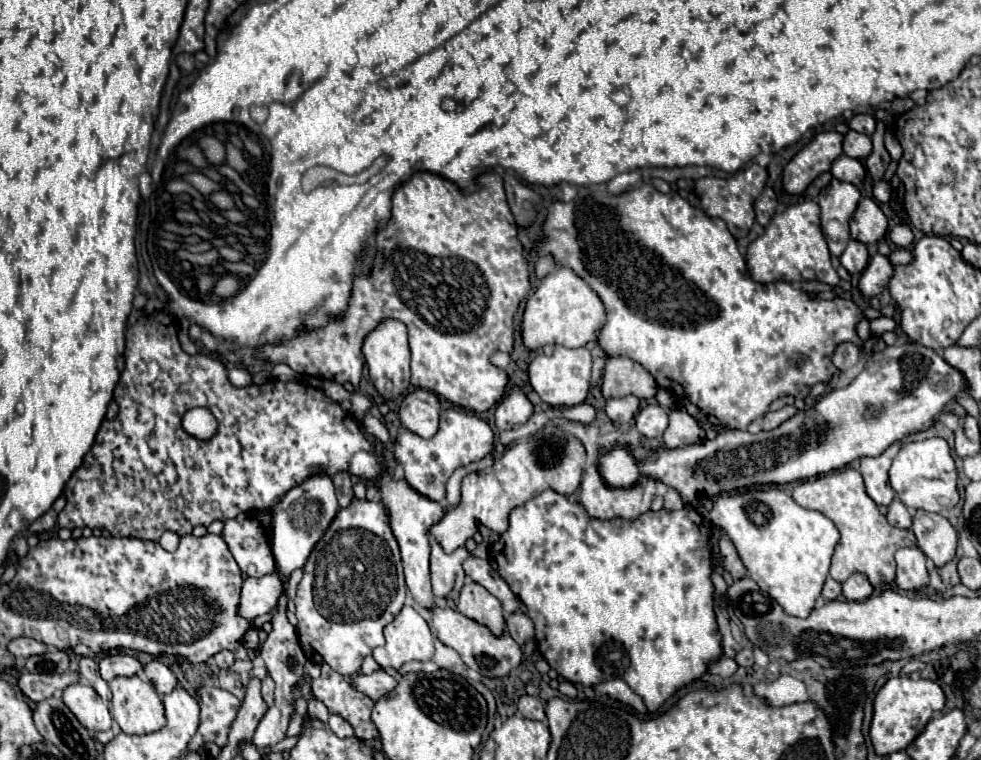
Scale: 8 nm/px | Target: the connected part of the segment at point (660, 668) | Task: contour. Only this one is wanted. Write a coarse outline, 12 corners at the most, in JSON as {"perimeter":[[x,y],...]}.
{"perimeter":[[543,490],[501,578],[563,678],[654,713],[721,656],[711,524]]}

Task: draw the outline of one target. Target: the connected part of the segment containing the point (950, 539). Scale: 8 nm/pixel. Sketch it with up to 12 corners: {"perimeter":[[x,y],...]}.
{"perimeter":[[917,510],[917,546],[935,566],[955,558],[955,528],[945,516]]}

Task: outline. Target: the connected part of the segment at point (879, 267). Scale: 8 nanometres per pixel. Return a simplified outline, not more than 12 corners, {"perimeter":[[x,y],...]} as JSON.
{"perimeter":[[875,254],[859,278],[863,298],[877,296],[893,276],[889,258]]}

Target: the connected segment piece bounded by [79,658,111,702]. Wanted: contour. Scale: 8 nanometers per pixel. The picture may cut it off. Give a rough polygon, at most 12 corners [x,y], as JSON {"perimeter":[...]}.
{"perimeter":[[81,658],[79,672],[105,702],[111,690],[93,658]]}

